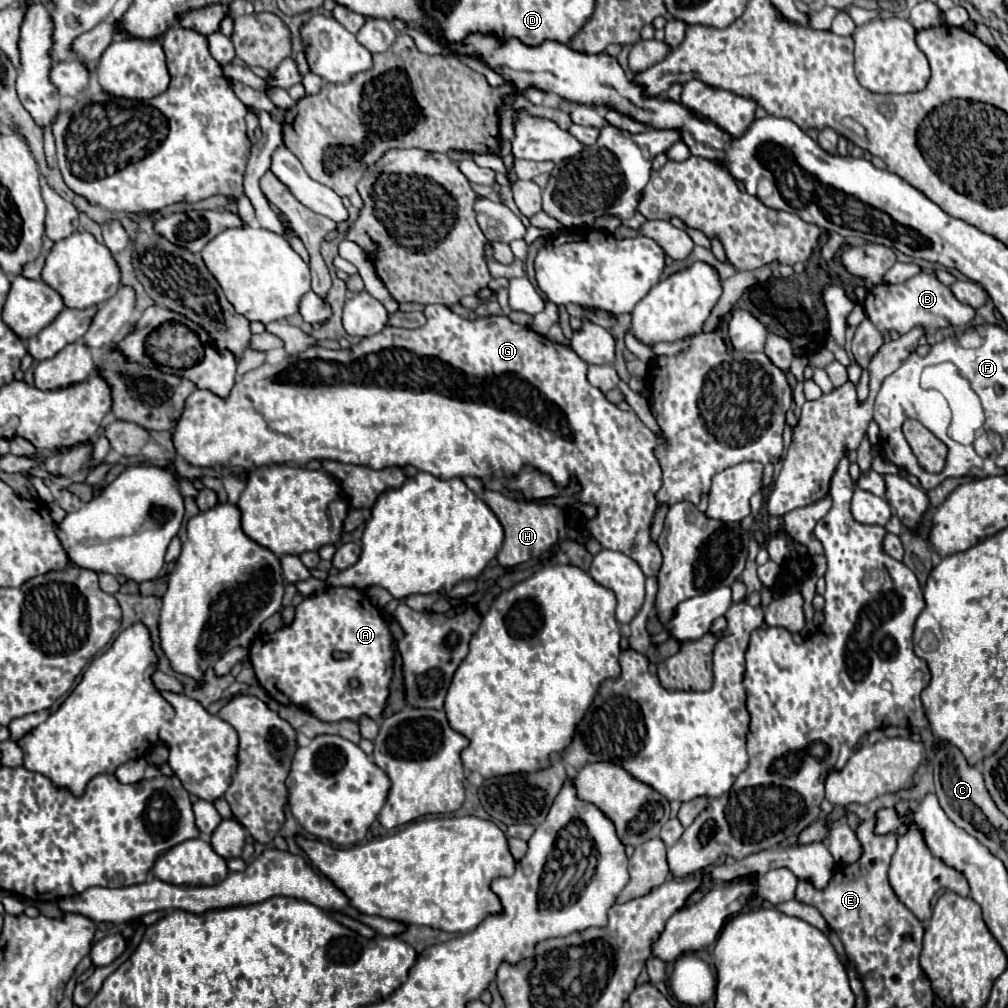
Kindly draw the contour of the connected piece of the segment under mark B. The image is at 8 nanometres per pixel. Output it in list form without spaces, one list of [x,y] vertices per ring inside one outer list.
[[[917,273],[899,285],[875,285],[873,289],[869,289],[863,307],[865,315],[879,331],[895,331],[899,335],[907,333],[913,327],[925,327],[927,331],[949,325],[963,327],[975,317],[973,307],[959,303],[949,287],[945,287],[933,273]]]

